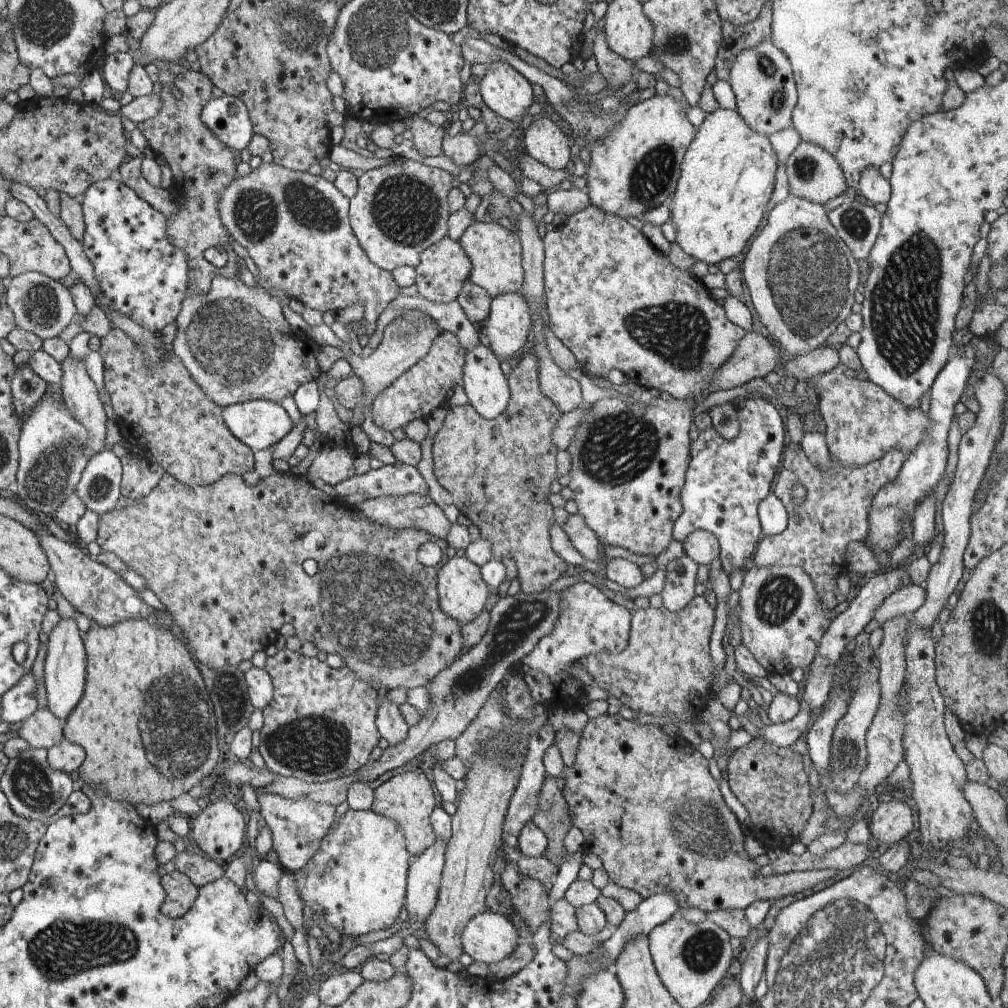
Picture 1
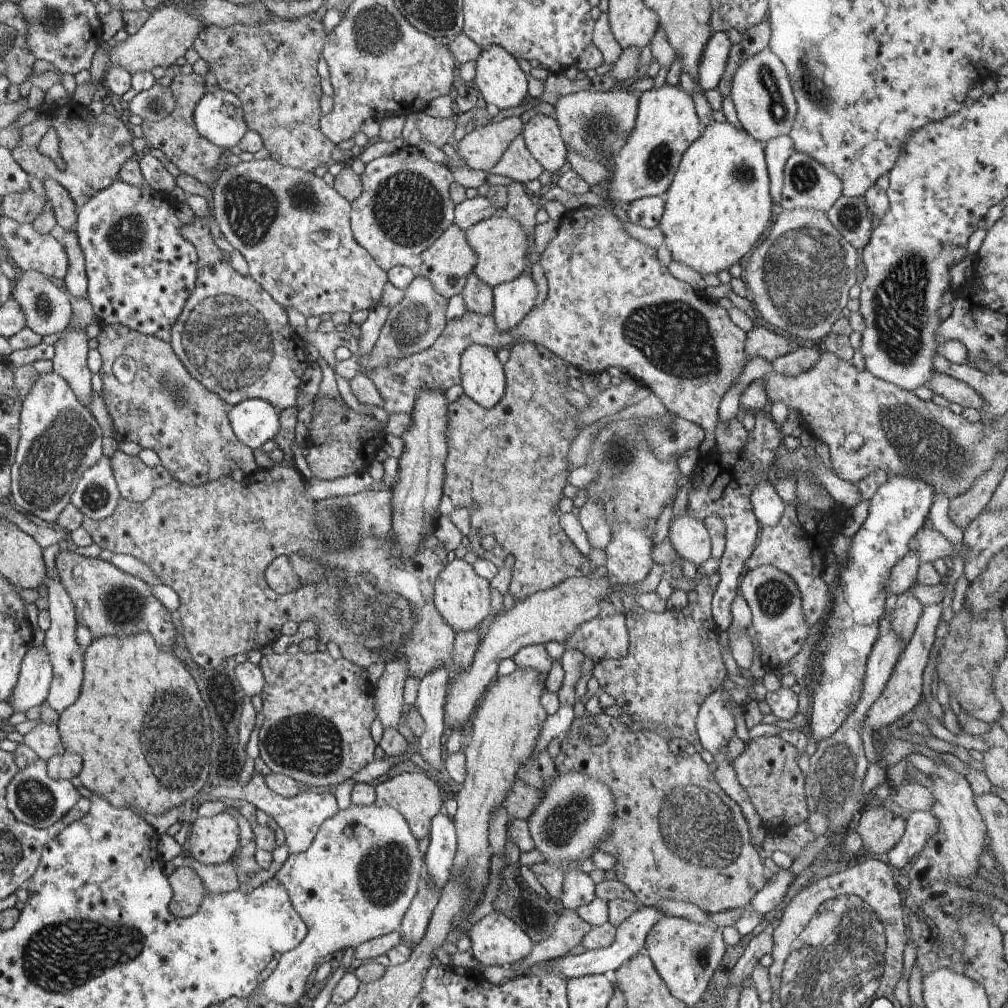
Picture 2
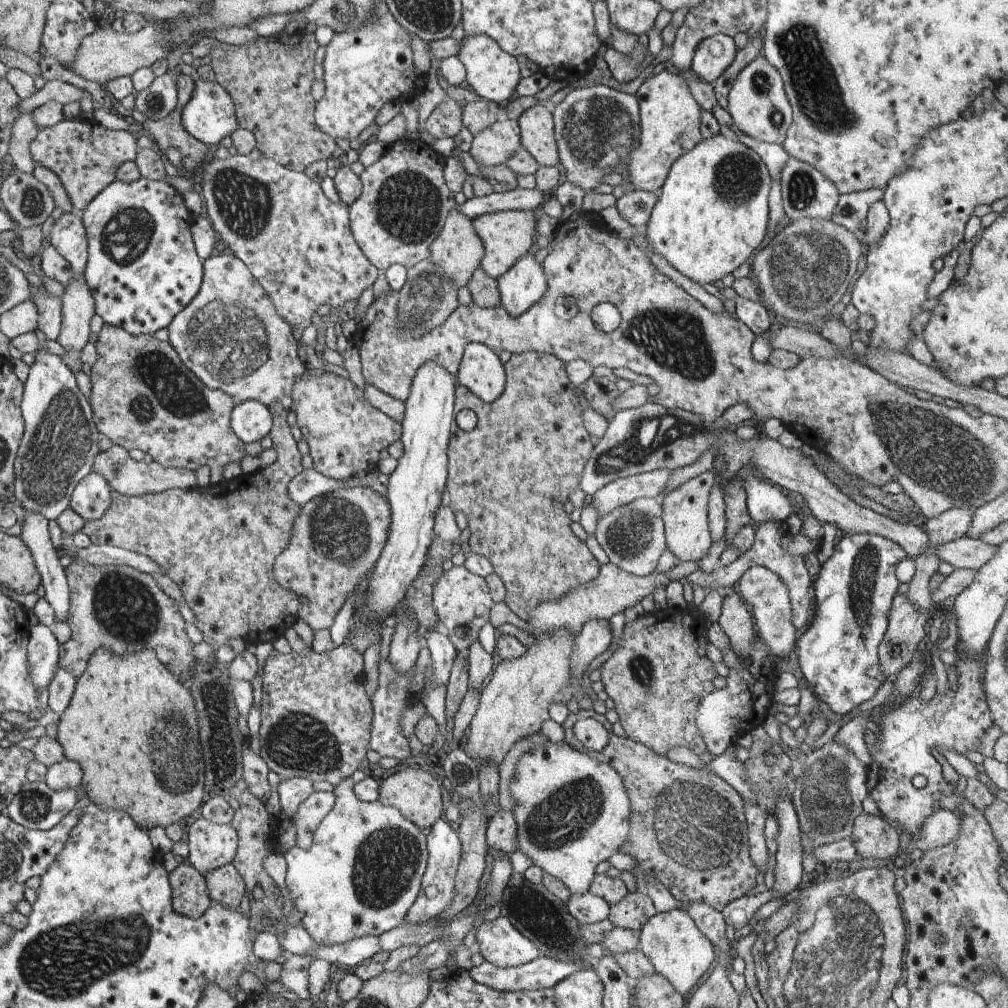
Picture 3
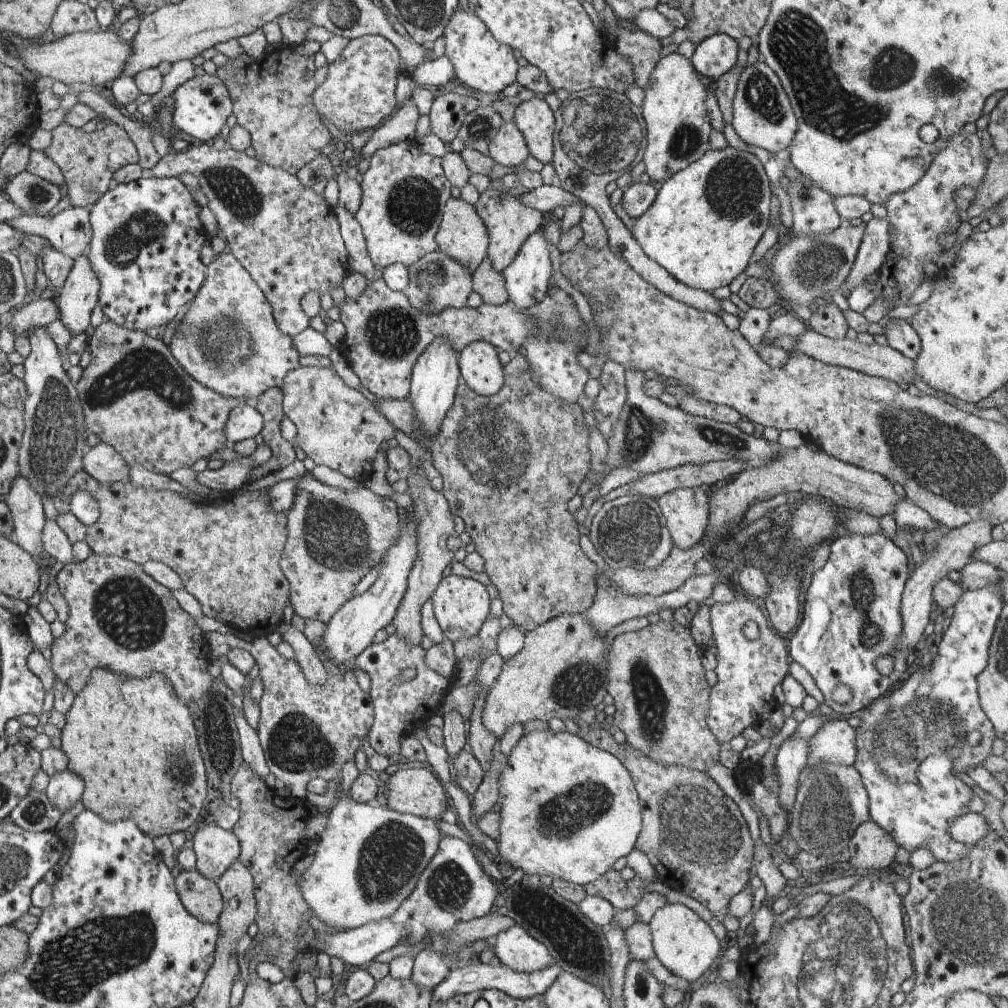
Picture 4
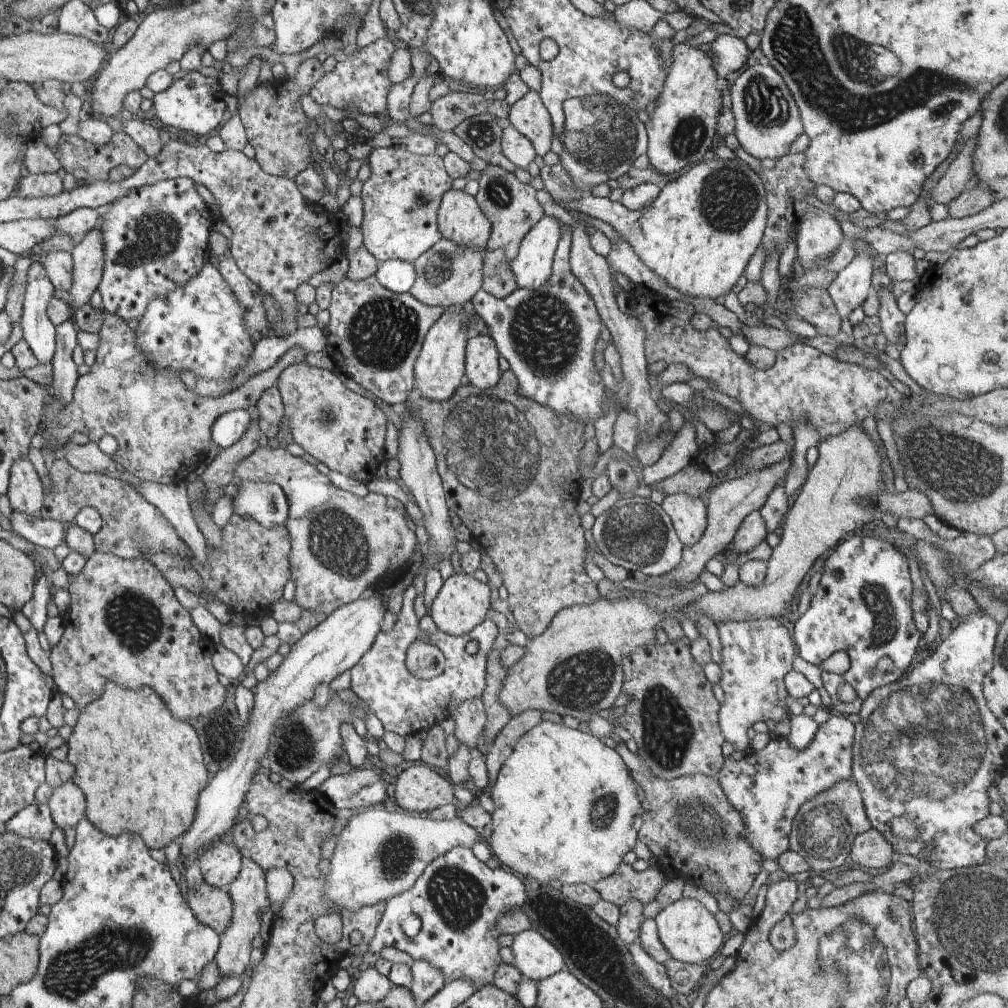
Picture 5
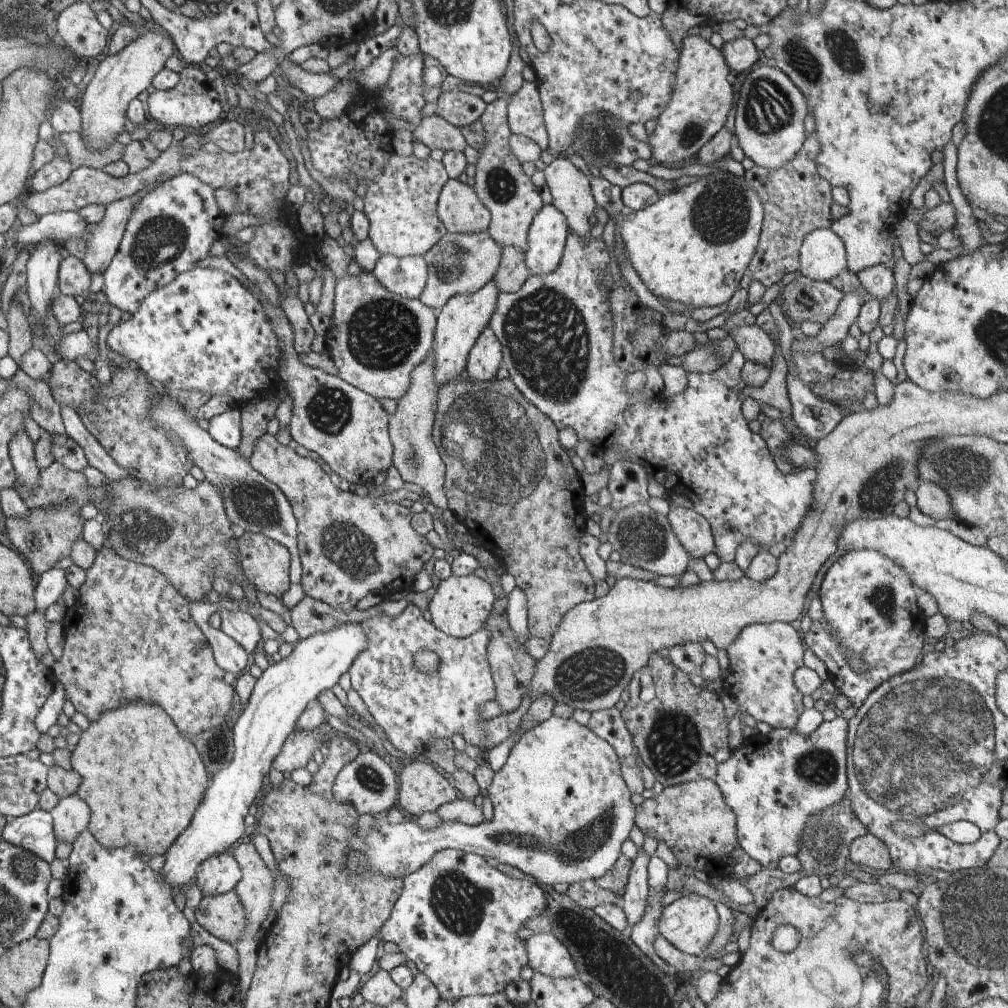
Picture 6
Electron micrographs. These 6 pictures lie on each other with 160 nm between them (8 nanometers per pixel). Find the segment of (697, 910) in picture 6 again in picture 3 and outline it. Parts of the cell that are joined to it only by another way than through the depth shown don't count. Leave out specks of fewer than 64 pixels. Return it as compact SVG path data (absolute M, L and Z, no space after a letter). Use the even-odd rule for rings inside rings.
M683 909L656 912L637 933L639 950L652 964L654 972L663 975L680 995L691 992L698 985L699 978L715 958L715 947Z

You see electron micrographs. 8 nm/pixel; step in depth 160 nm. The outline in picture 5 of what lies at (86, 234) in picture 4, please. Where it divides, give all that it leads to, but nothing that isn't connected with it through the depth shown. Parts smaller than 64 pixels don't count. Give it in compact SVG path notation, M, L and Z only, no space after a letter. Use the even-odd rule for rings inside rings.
M79 207L56 218L56 234L69 234L77 242L86 232L97 226L100 217L100 210Z

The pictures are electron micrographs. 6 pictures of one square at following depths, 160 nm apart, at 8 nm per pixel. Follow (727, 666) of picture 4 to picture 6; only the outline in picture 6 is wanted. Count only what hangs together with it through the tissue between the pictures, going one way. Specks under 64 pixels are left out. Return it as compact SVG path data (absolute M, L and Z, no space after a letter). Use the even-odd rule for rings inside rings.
M783 621L757 623L739 631L737 638L728 646L729 675L723 682L724 689L737 701L735 716L727 718L728 748L735 750L743 738L739 729L739 715L749 714L754 720L766 722L771 728L793 729L803 712L802 694L793 682L793 673L802 665L805 646L793 626Z

